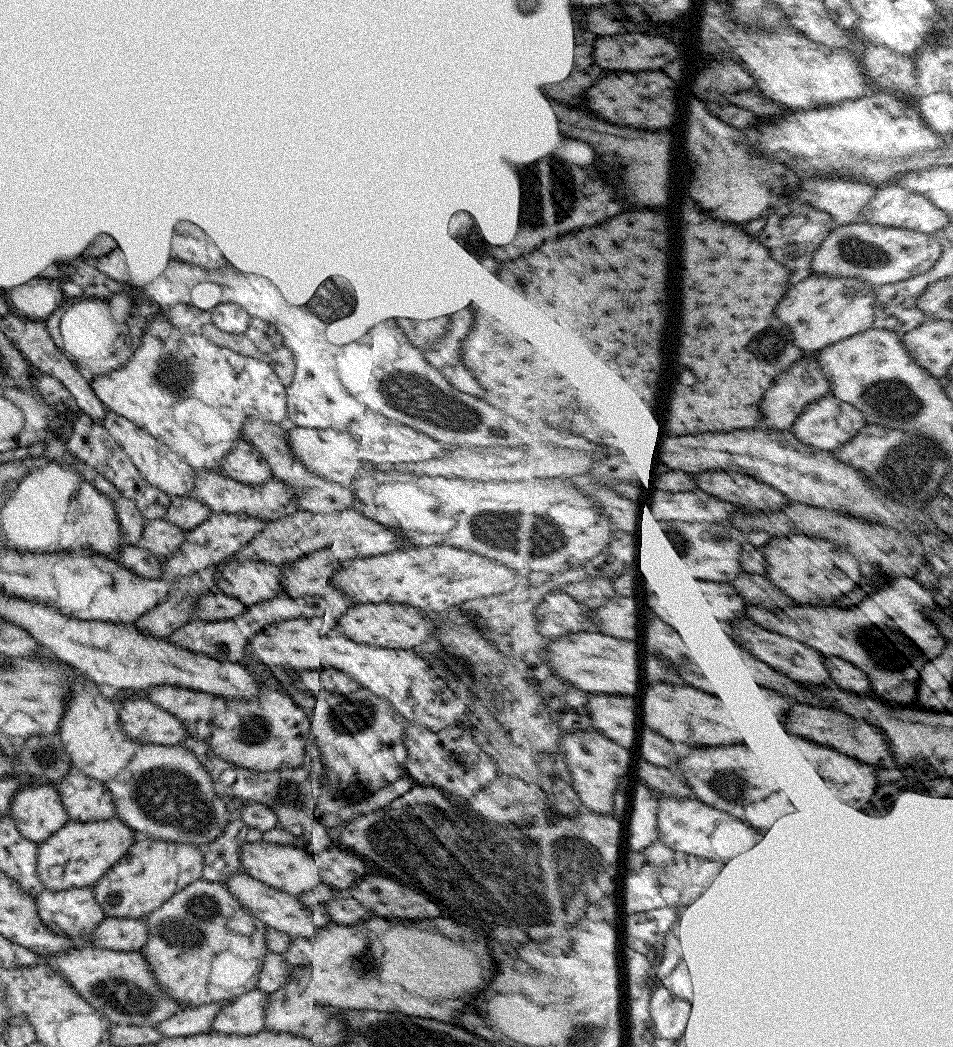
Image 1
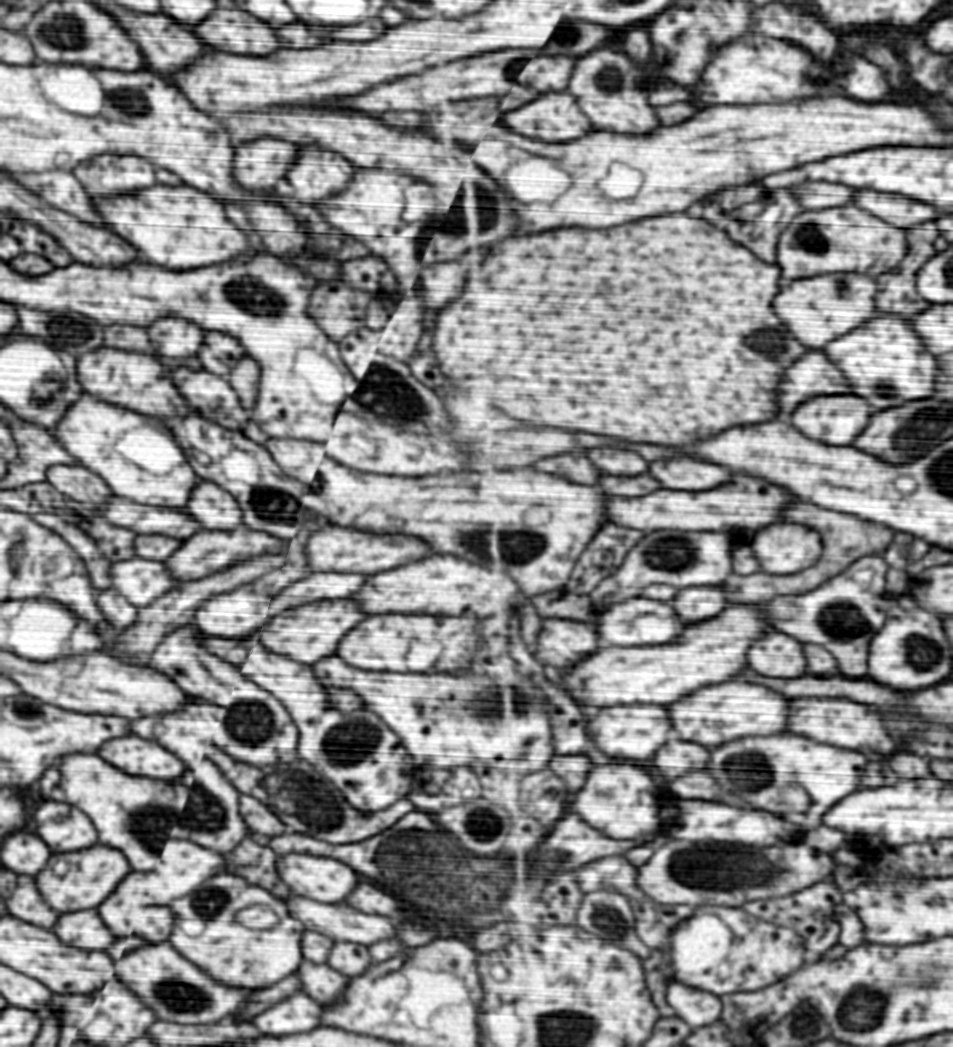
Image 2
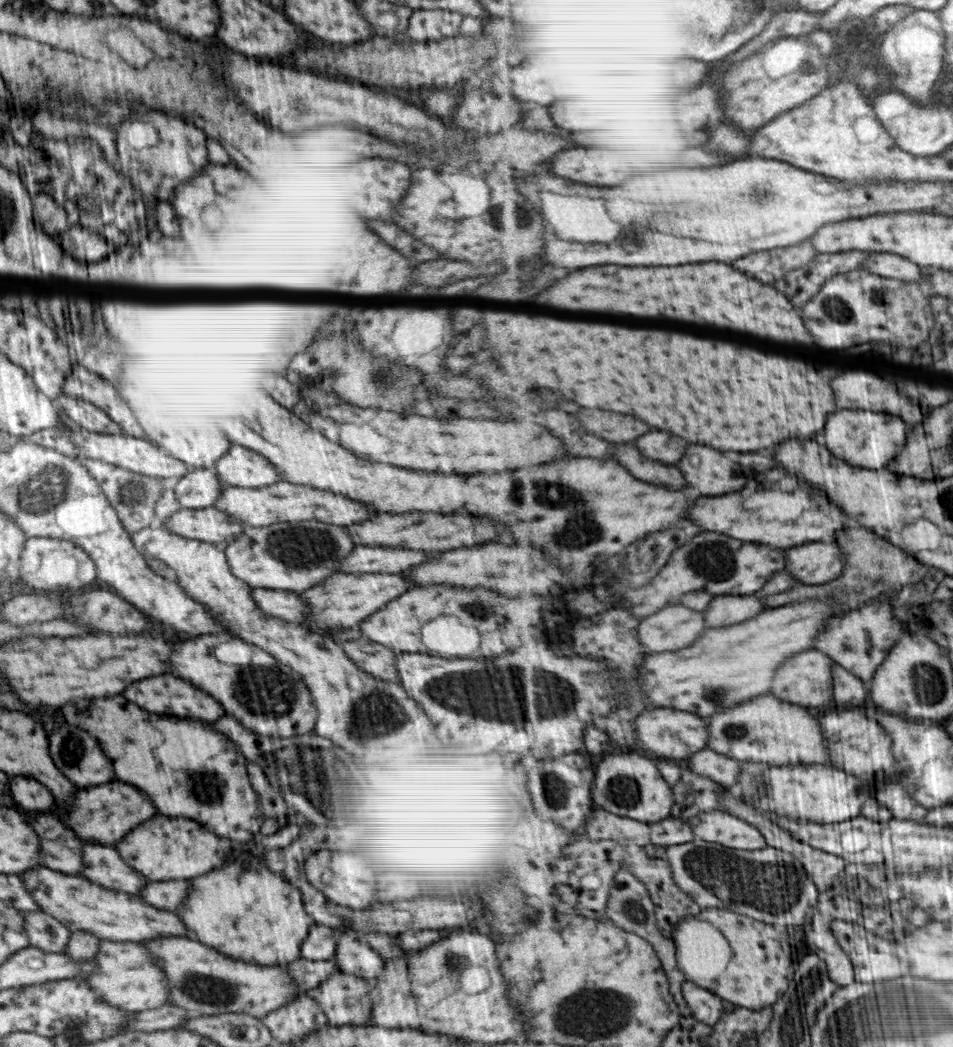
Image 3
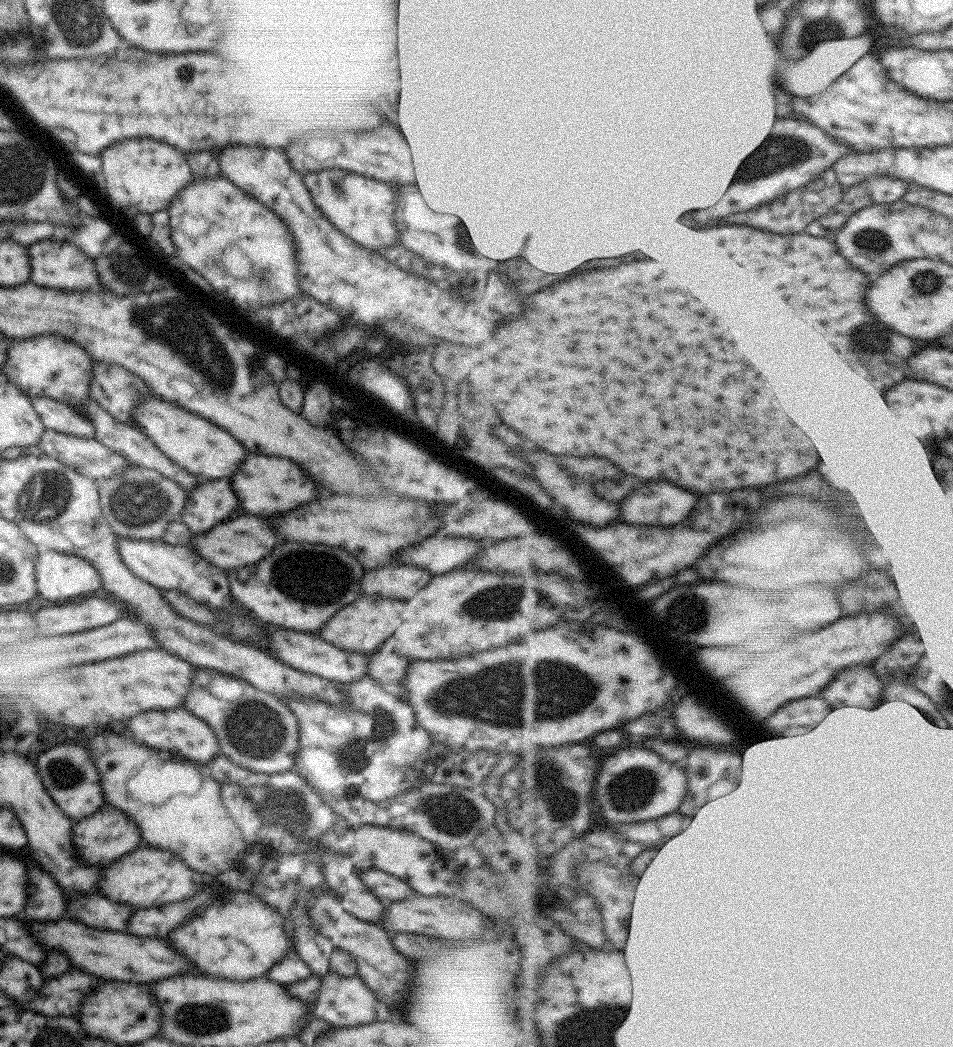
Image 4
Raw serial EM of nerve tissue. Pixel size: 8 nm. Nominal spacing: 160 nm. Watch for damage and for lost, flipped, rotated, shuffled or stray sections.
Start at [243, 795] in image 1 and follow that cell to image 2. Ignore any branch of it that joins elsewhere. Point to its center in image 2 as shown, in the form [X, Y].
[294, 792]

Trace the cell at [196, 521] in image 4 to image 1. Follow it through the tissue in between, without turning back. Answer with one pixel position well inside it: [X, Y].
[184, 513]

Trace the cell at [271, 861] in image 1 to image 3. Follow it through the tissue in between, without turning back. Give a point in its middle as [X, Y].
[344, 877]

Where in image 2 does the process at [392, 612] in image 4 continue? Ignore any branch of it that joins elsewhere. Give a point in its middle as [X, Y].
[309, 633]

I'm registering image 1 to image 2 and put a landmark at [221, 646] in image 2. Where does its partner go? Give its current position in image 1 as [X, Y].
[256, 617]

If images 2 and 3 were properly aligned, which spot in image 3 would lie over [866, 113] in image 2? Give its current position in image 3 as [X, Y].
[911, 181]

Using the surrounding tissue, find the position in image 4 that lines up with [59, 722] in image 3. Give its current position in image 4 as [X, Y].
[50, 753]

